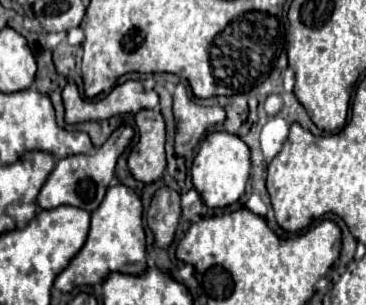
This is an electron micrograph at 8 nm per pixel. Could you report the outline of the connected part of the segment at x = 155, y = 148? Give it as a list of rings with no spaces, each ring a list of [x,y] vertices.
[[[143,109],[135,115],[139,141],[128,157],[128,168],[137,181],[153,183],[165,171],[165,123],[157,109]]]

